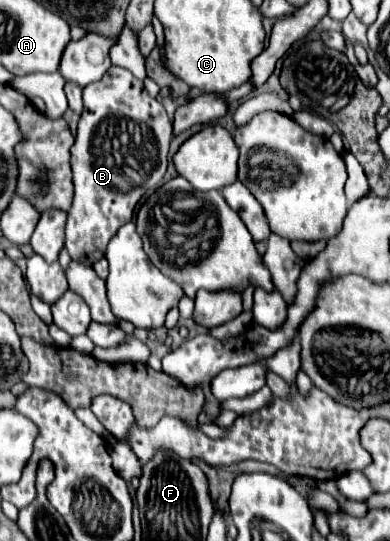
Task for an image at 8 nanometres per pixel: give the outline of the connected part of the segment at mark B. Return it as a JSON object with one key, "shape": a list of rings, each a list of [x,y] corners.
{"shape":[[[111,65],[109,71],[95,83],[89,83],[85,89],[83,89],[83,113],[81,113],[81,119],[79,119],[79,125],[77,125],[77,137],[75,137],[75,145],[71,147],[71,169],[73,169],[73,185],[75,185],[75,199],[73,199],[73,207],[69,211],[69,217],[67,217],[67,237],[65,237],[65,247],[71,255],[73,261],[79,261],[79,263],[95,263],[99,259],[105,257],[105,249],[107,249],[107,243],[111,241],[111,237],[117,233],[117,229],[125,223],[129,223],[133,219],[133,213],[135,213],[135,207],[137,203],[147,197],[151,191],[155,193],[161,185],[163,185],[163,175],[165,175],[165,169],[167,169],[167,151],[169,151],[169,143],[173,139],[173,125],[171,125],[171,119],[167,117],[165,113],[165,107],[149,97],[149,93],[145,91],[143,87],[143,81],[135,79],[127,69],[123,67],[117,67],[117,65]]]}

